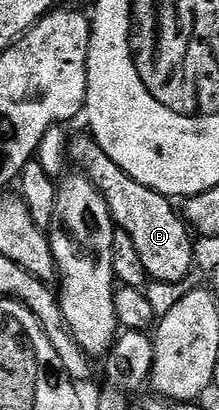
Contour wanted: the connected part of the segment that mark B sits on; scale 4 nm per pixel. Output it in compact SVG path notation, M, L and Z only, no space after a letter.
M92 135L85 137L75 136L68 142L68 160L77 164L84 176L90 177L95 187L103 195L103 199L109 208L109 214L113 217L114 226L120 232L131 235L131 243L135 243L135 251L139 251L139 259L143 263L143 271L147 271L150 282L163 284L179 284L186 280L187 275L193 269L193 241L191 230L185 223L184 216L173 210L174 202L161 193L156 193L151 187L143 187L135 179L128 177L125 172L116 165L111 158L99 147L97 140Z

